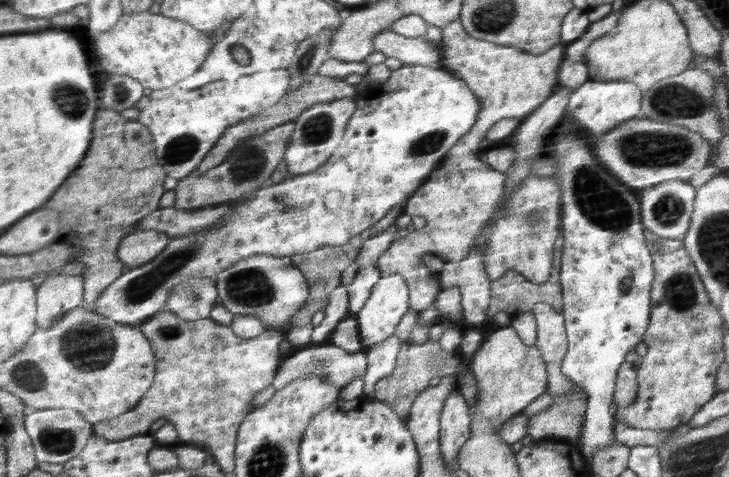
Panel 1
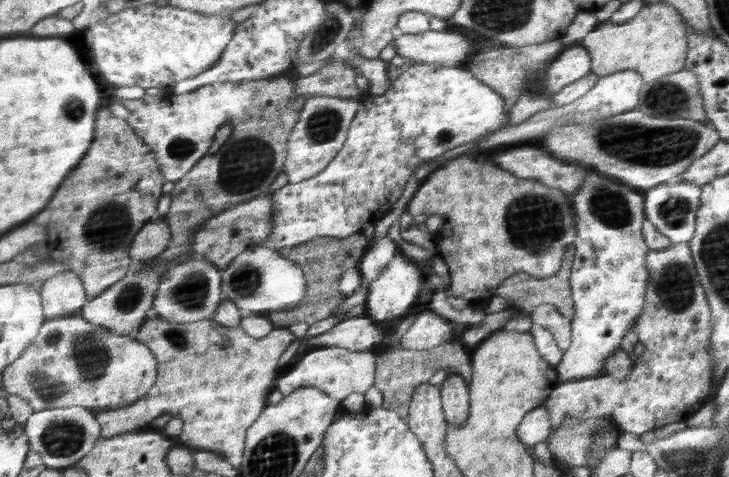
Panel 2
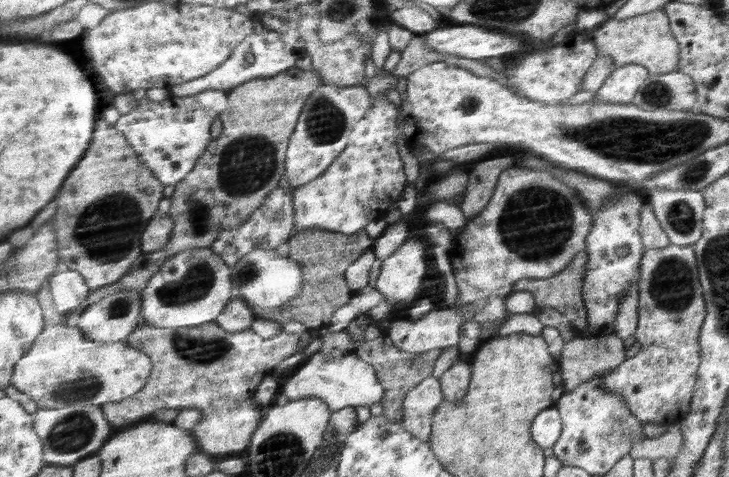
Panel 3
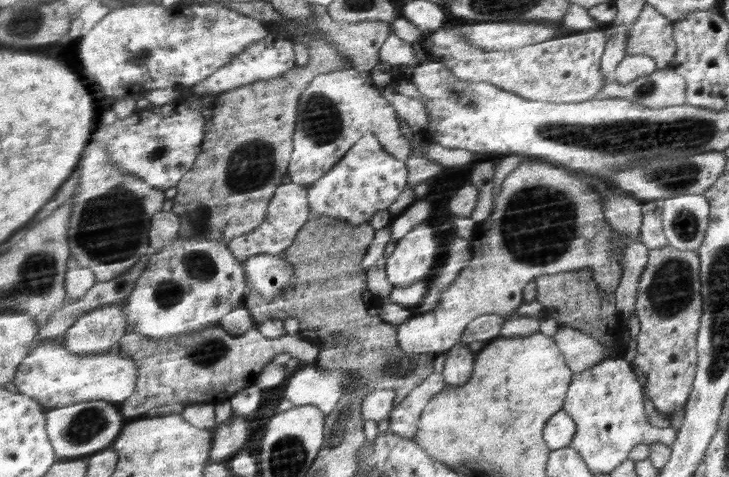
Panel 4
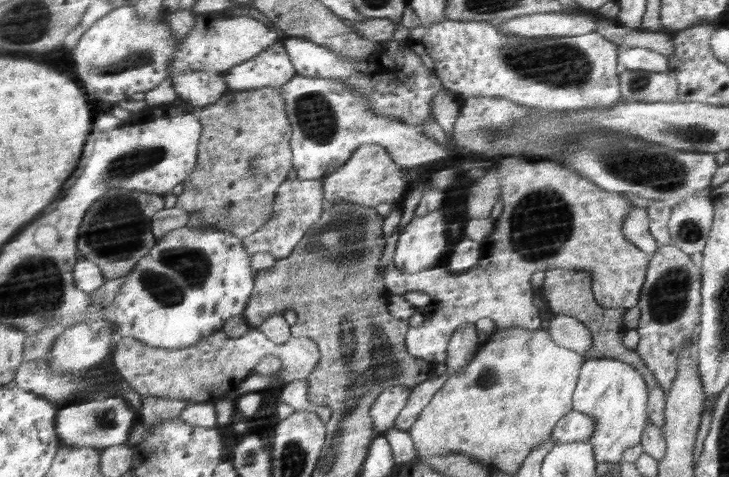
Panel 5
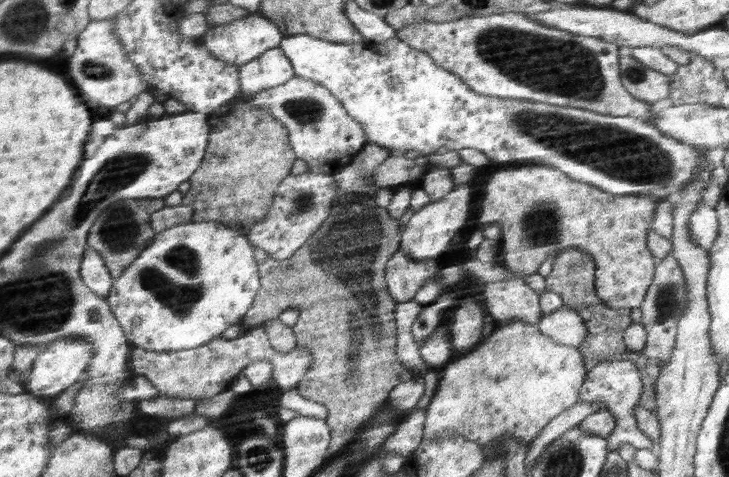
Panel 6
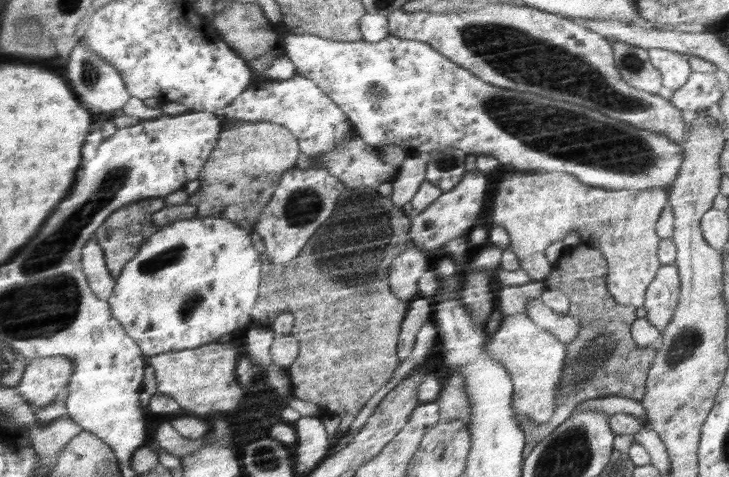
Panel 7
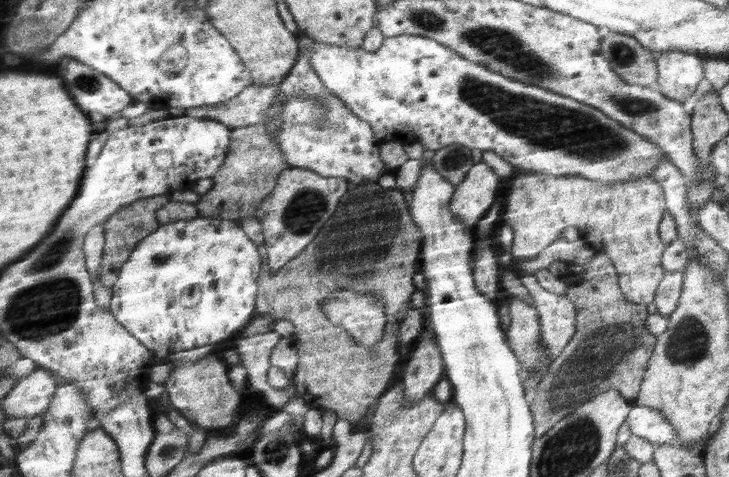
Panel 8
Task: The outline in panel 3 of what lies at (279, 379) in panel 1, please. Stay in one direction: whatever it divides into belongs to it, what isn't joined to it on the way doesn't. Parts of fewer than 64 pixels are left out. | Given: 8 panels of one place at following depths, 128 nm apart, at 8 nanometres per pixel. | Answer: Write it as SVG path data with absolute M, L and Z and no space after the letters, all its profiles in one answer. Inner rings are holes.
M317 351L305 359L299 359L294 370L281 381L281 392L290 400L306 397L318 397L327 402L331 414L346 407L365 406L382 400L384 388L378 382L376 369L364 362L355 352L344 353L334 351L323 353Z

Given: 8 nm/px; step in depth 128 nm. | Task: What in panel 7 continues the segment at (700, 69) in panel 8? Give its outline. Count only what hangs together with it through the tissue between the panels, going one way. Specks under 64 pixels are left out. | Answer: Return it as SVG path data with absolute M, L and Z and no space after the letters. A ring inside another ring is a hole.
M648 49L650 63L664 78L664 91L670 93L677 91L692 73L686 55L665 49Z

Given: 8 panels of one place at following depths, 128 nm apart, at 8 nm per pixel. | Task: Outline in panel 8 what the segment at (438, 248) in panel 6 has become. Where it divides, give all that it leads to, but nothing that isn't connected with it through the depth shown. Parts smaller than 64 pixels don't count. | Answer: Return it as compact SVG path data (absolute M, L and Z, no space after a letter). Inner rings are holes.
M483 161L474 163L464 180L456 185L449 211L467 228L473 228L488 208L492 208L498 188L498 175Z

